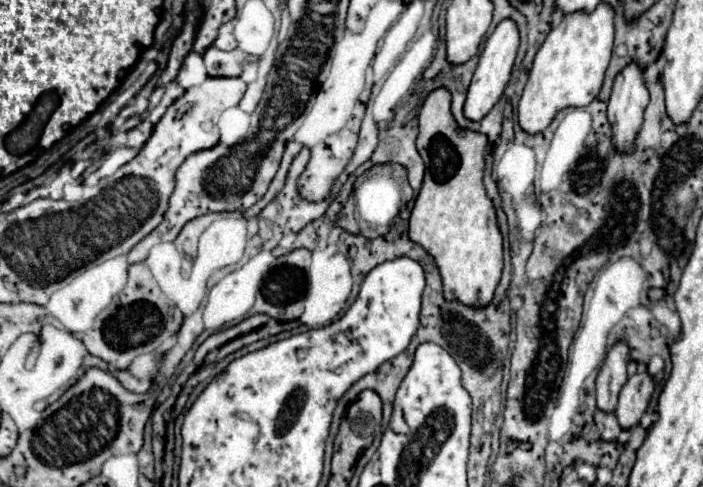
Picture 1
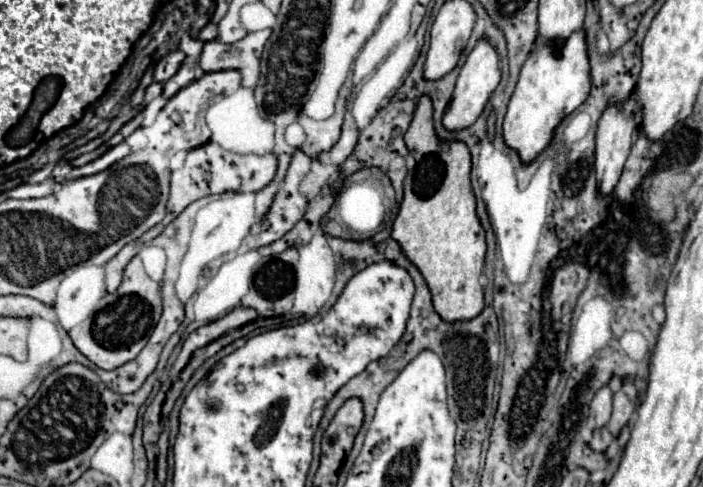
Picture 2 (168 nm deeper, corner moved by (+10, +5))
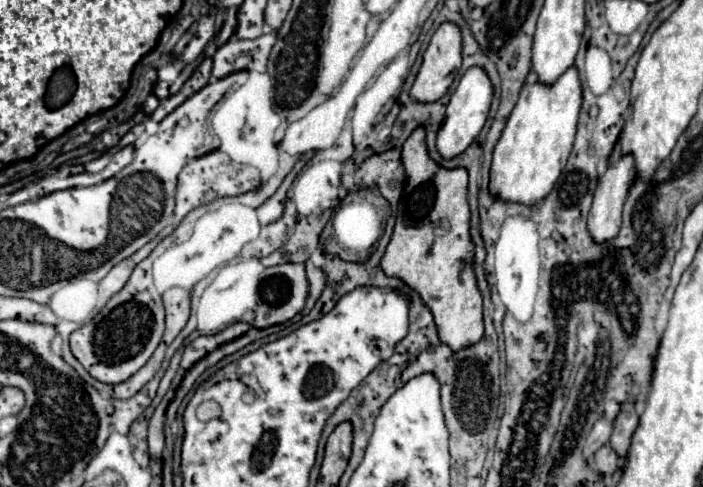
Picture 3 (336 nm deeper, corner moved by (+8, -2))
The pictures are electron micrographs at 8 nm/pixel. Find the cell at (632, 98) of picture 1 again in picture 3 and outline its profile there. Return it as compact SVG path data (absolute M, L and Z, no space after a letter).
M622 155L606 169L588 215L588 233L594 243L610 241L620 233L622 207L634 179L636 173L632 155Z

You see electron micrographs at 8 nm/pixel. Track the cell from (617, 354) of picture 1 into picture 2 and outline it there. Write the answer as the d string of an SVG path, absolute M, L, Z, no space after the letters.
M602 386L592 402L590 402L590 414L588 414L588 428L600 428L606 426L610 420L610 412L612 412L612 390L610 386Z

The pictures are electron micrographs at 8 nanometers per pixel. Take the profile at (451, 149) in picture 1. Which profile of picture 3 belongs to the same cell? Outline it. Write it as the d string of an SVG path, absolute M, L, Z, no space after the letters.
M422 127L402 145L402 163L406 169L404 195L380 267L388 277L402 279L420 295L436 321L440 341L456 353L476 345L484 335L482 297L472 271L474 243L470 239L470 209L466 201L468 171L438 167L426 151Z

